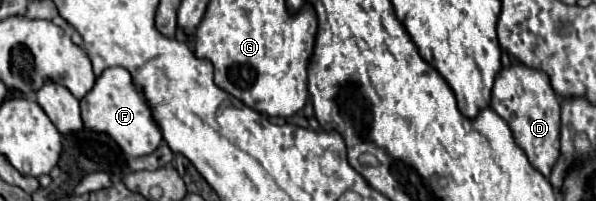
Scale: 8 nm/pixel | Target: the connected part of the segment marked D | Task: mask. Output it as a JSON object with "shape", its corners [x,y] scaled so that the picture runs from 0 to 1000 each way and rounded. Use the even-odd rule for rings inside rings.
{"shape":[[[872,308],[842,338],[826,448],[822,527],[846,587],[869,706],[869,726],[883,756],[889,816],[906,846],[916,886],[940,786],[940,498],[923,418],[923,378],[916,358],[886,338]]]}

